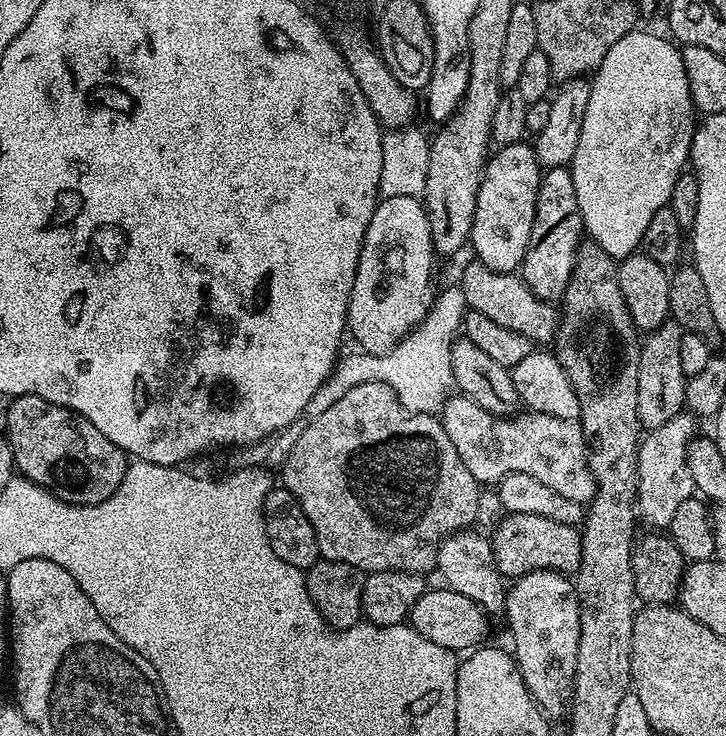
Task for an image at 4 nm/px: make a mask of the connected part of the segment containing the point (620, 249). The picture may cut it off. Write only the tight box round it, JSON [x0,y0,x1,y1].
[570,32,698,262]

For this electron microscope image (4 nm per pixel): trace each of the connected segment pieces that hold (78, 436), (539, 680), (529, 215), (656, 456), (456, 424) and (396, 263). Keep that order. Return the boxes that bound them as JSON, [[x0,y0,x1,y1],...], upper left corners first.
[[2,396,130,504],[503,570,580,715],[470,143,542,273],[636,410,698,529],[442,394,596,506],[347,196,435,356]]

